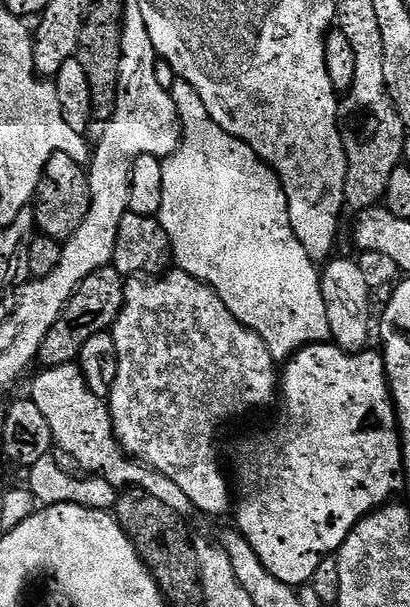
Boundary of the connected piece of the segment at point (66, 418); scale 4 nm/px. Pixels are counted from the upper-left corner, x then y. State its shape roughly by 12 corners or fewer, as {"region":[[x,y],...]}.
{"region":[[77,363],[43,367],[28,396],[57,451],[179,514],[188,494],[122,451],[107,401]]}

